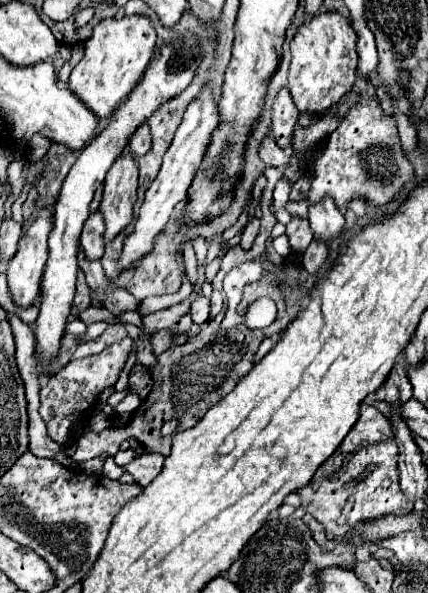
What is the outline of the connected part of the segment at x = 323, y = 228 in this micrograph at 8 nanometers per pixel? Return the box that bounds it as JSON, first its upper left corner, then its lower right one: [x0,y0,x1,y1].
[309,198,345,244]

